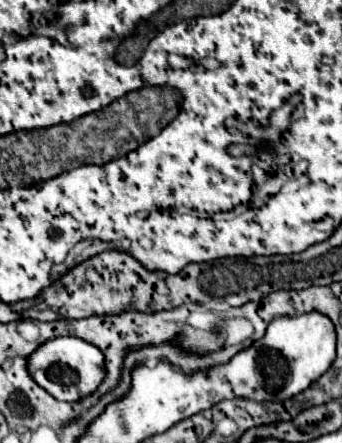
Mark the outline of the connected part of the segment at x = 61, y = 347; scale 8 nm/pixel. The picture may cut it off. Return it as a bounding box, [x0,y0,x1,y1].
[27,337,105,401]

